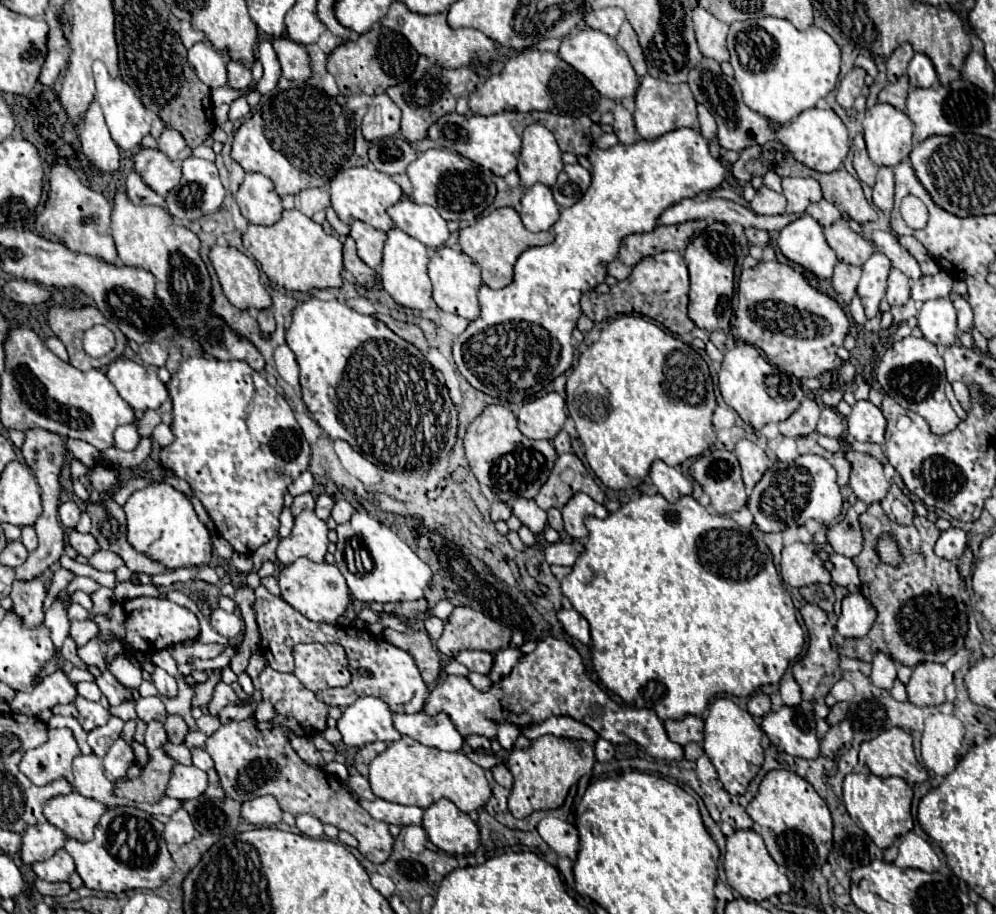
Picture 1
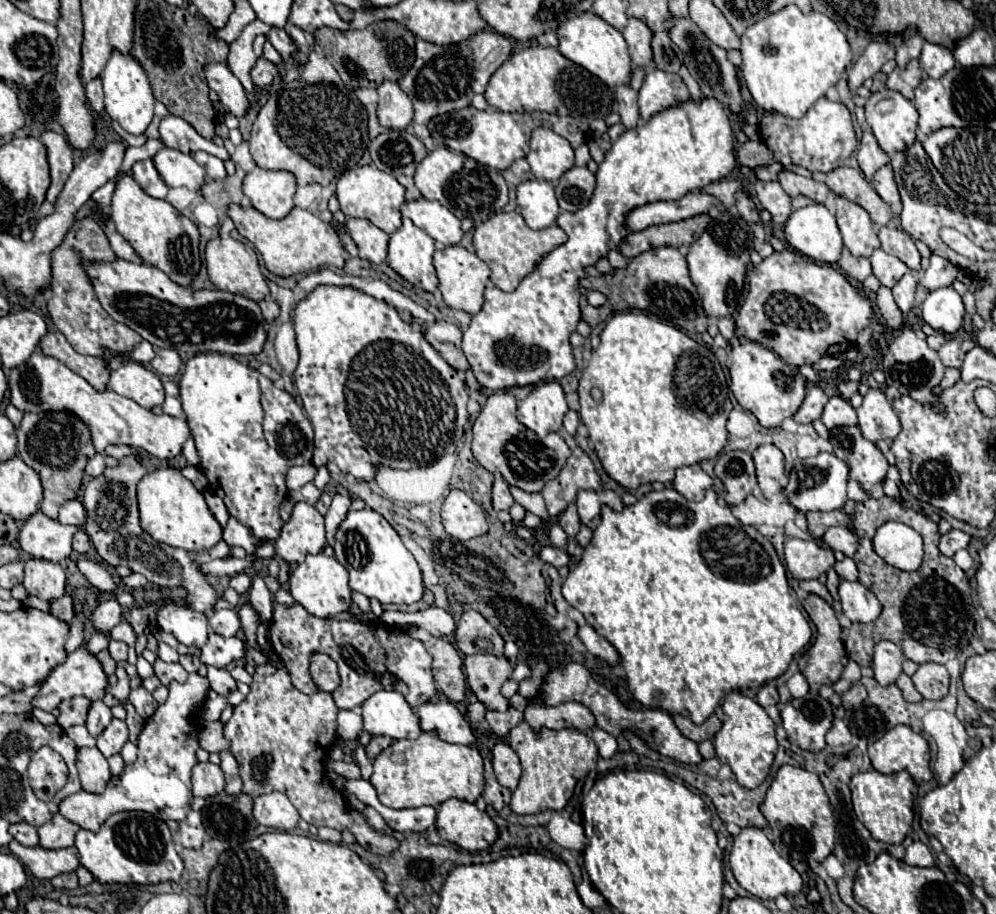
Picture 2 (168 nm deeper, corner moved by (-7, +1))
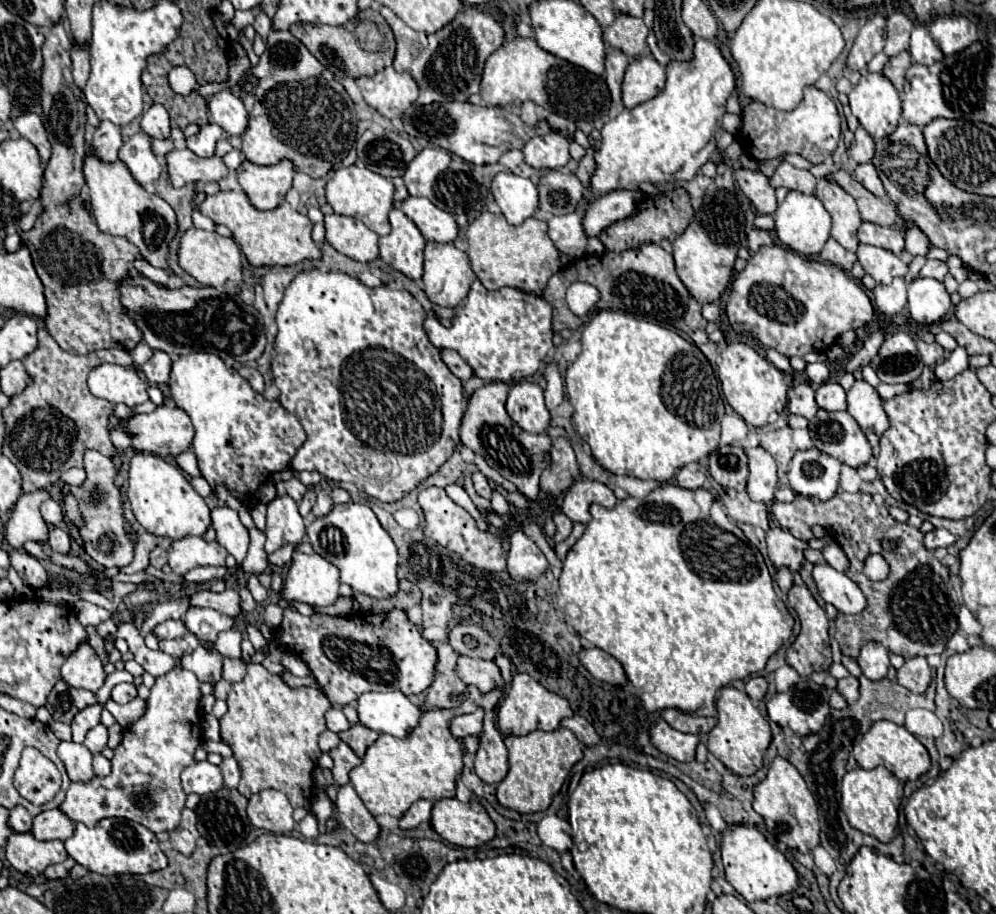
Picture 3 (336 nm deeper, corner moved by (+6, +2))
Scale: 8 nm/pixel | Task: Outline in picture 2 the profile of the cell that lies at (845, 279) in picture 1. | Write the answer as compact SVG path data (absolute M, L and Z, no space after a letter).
M843 249L843 255L839 259L839 267L849 277L853 277L859 283L863 283L865 277L871 275L871 263L869 263L869 259L865 259L865 257L853 257L847 249Z

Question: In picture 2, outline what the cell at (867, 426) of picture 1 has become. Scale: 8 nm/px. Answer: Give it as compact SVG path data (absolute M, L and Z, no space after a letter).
M869 389L869 393L863 397L863 405L857 409L857 419L857 427L871 443L881 439L895 439L901 431L901 423L891 409L891 403L879 389Z

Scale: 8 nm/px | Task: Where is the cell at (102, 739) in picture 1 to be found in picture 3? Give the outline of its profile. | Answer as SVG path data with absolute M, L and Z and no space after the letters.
M98 724L94 728L90 728L90 732L86 734L86 740L84 740L84 746L92 752L92 754L98 754L102 752L102 748L106 746L108 742L108 730L104 724Z

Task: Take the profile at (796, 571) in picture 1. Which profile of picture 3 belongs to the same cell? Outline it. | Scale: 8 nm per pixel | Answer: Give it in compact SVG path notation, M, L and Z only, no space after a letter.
M772 526L766 532L766 544L768 544L768 556L776 568L788 566L792 572L798 572L804 562L804 548L806 542L794 538L788 530L780 526Z

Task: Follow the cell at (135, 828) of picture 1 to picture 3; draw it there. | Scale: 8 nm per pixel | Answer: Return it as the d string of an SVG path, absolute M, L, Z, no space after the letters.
M104 818L94 828L76 824L74 834L64 842L66 852L84 868L98 874L148 874L168 866L164 852L158 846L154 832L142 824L124 820L124 818Z

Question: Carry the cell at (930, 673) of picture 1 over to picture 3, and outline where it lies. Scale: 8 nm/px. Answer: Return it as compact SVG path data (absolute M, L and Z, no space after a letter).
M924 656L908 658L906 664L898 670L898 684L902 684L904 688L916 694L926 692L930 680L932 680L932 672Z

